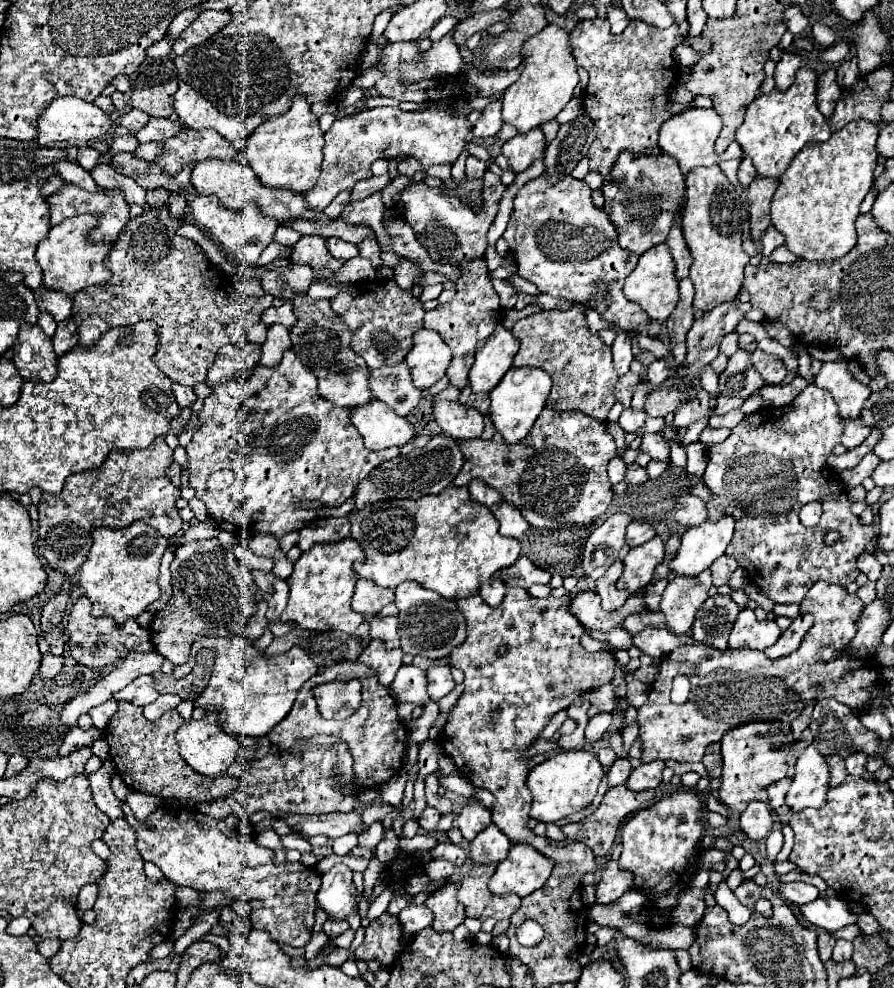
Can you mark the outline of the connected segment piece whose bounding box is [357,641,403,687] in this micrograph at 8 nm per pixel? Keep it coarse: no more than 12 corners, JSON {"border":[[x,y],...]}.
{"border":[[371,641],[357,659],[389,687],[403,665],[401,649]]}

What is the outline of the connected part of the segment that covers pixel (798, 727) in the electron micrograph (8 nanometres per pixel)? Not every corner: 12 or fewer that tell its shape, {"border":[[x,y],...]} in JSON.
{"border":[[811,705],[791,721],[793,737],[801,739],[811,723]]}

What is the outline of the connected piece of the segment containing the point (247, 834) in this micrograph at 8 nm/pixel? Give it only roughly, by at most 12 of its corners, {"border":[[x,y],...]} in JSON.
{"border":[[155,809],[137,847],[167,879],[249,901],[305,947],[321,875],[275,865],[235,813]]}

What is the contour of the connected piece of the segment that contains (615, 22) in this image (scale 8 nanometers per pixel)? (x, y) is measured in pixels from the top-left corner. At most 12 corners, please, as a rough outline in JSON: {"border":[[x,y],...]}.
{"border":[[609,5],[613,33],[623,33],[629,17],[621,5]]}

